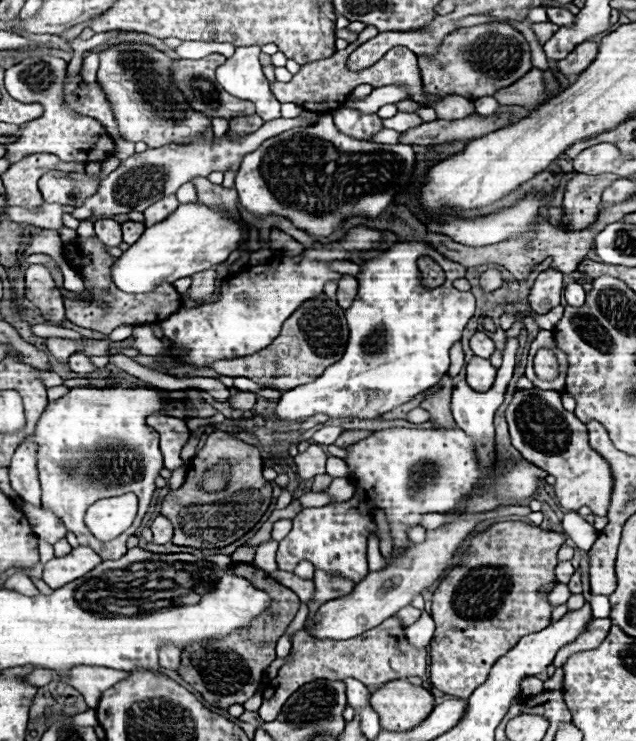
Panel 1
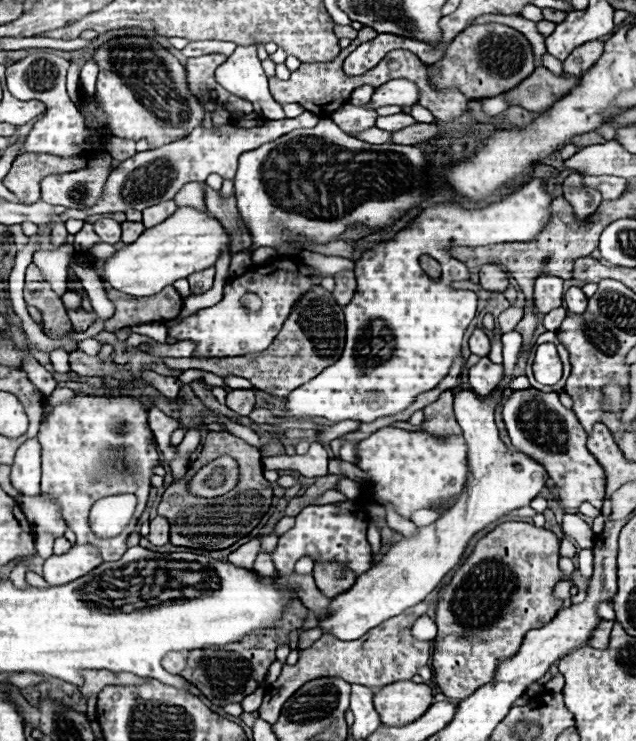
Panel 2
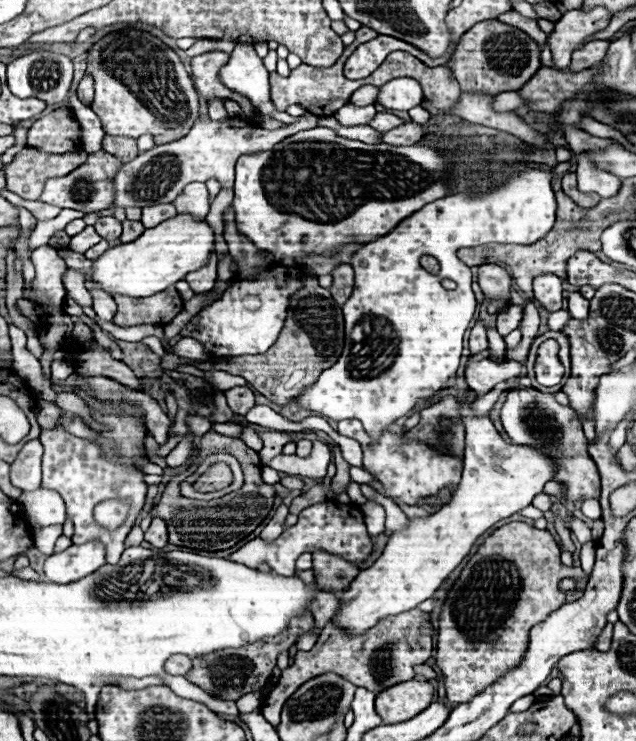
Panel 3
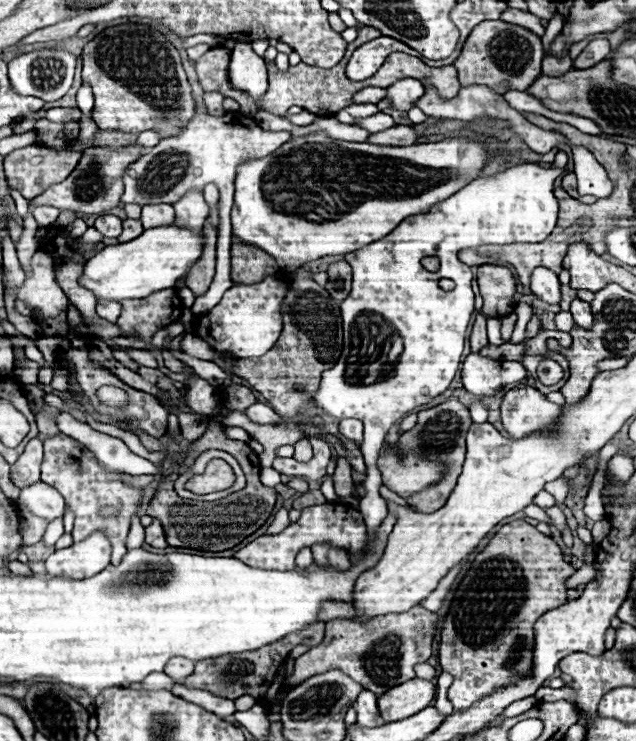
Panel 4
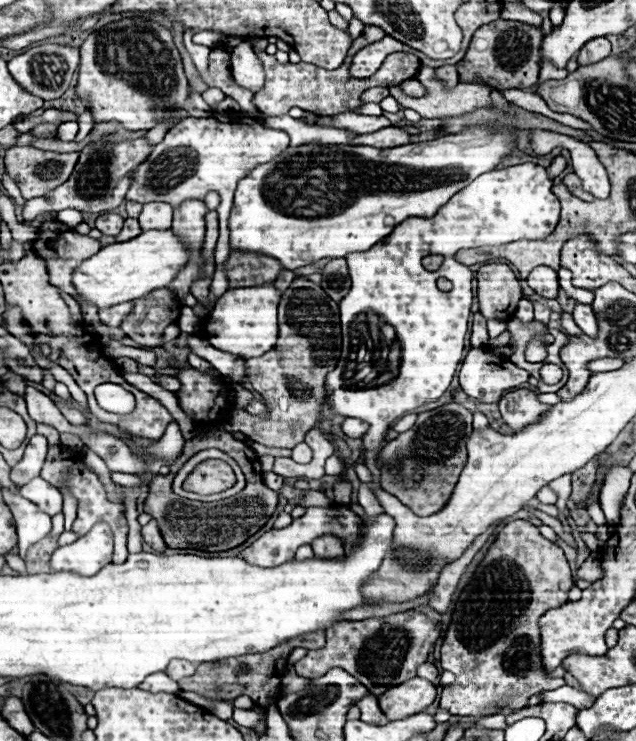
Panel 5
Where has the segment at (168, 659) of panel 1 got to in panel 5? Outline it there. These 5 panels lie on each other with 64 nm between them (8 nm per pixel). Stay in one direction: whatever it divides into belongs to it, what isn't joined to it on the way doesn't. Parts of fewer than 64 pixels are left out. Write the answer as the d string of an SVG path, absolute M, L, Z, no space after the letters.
M172 660L166 668L166 674L172 678L172 680L182 680L186 676L192 676L196 670L194 664L190 664L188 660Z

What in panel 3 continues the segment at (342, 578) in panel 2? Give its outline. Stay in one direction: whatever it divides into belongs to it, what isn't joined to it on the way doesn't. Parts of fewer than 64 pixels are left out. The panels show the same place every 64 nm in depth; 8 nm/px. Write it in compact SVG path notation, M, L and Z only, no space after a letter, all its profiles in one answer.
M314 552L314 576L324 592L340 592L350 586L358 576L358 568L340 556L326 556L326 552Z

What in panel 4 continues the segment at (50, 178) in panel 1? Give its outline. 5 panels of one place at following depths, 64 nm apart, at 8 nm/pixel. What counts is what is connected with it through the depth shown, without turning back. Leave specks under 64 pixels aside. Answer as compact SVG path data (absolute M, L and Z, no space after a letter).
M102 146L88 148L88 150L84 150L84 156L78 162L78 168L74 168L74 172L66 180L48 186L32 202L56 206L60 210L74 210L80 214L100 214L104 210L112 210L118 206L118 196L122 196L124 170L128 168L128 164L132 164L140 156L142 156L142 148L138 148L138 146L128 146L122 152L102 148Z

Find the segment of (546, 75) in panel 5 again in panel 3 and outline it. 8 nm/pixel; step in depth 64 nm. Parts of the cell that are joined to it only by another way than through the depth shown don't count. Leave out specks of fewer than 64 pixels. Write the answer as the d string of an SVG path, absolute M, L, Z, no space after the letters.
M596 6L588 12L570 10L554 26L554 32L548 36L548 44L554 56L556 68L568 68L570 54L580 46L588 36L594 36L606 30L610 24L610 12L604 6Z

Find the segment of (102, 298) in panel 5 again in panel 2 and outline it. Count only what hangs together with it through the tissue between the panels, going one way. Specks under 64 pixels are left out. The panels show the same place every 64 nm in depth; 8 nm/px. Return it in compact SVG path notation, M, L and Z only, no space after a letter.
M184 206L162 224L146 228L134 244L126 244L112 258L106 258L102 266L102 278L124 294L152 296L180 278L188 278L194 272L214 266L226 248L230 248L228 230L208 212Z

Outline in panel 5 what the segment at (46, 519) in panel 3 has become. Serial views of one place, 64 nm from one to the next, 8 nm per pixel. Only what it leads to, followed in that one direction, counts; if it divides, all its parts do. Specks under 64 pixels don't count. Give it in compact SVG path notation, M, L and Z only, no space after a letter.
M40 476L34 478L30 484L20 488L20 494L34 502L42 512L46 512L48 516L54 516L62 510L62 494L58 488L54 488L52 484L46 484L46 480L42 480Z

